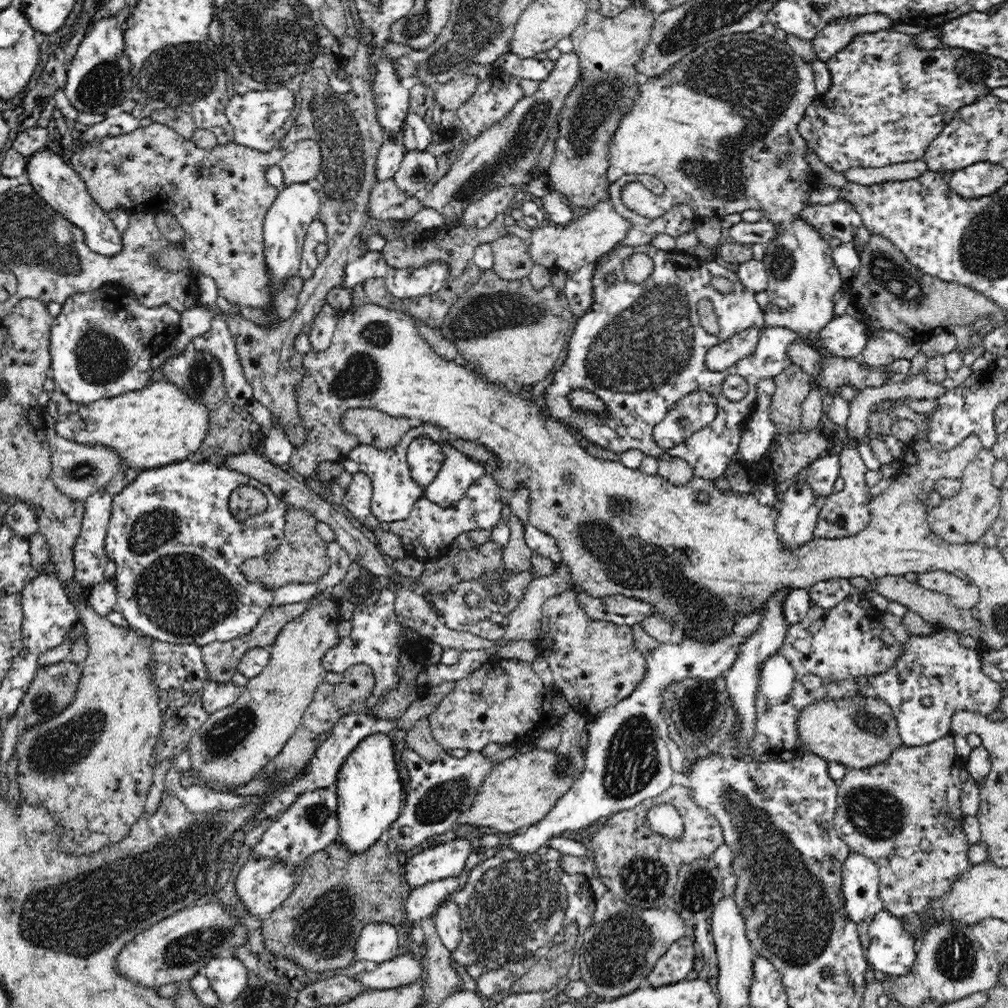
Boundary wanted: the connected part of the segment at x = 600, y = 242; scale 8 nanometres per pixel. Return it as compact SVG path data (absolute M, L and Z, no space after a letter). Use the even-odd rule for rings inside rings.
M602 199L593 206L592 210L578 213L577 217L566 226L546 222L526 230L513 223L512 226L507 226L507 231L508 234L516 235L526 243L534 263L542 264L553 271L576 272L582 266L594 263L598 257L614 249L622 238L626 238L630 228L632 223L618 214L609 201Z

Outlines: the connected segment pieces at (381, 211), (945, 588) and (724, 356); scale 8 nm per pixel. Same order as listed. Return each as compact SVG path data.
M393 178L378 181L372 188L368 200L367 218L380 220L410 219L422 210L422 195L408 195L398 189Z
M946 571L920 573L916 582L926 590L948 595L952 603L963 609L972 609L979 602L980 589L978 586Z
M748 328L731 340L712 346L705 355L706 367L711 372L723 372L736 362L750 357L755 352L761 330Z

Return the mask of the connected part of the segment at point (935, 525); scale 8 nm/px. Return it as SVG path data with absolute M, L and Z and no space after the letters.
M982 447L968 463L961 476L961 488L953 497L946 497L940 506L928 510L928 526L943 541L955 544L978 543L996 520L1001 507L1000 489L993 483L993 466L997 461L991 449Z

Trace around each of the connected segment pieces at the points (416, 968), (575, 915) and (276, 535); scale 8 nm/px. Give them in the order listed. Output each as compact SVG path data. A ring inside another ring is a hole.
M404 953L395 956L392 960L379 963L375 970L362 971L355 978L364 984L367 990L388 990L409 983L422 982L422 970L420 956Z
M544 846L536 853L516 853L512 849L502 848L494 856L478 863L470 871L464 887L450 896L461 913L460 946L451 953L453 964L468 966L480 963L486 970L508 969L516 978L520 978L542 951L564 942L564 928L574 922L579 933L574 950L578 953L584 941L583 934L593 920L596 898L590 889L589 878L582 873L566 871L560 866L562 859L564 854Z
M186 458L183 461L166 466L140 470L138 476L129 485L126 485L118 494L113 495L110 520L106 534L106 554L108 554L110 560L116 563L116 574L113 578L117 591L116 610L122 613L129 627L140 630L145 636L172 644L196 644L202 647L214 641L224 642L226 640L232 640L232 638L240 638L240 636L250 634L254 626L258 624L260 618L272 607L275 590L246 579L244 574L242 574L241 566L245 560L268 555L278 548L281 539L283 539L285 535L286 509L287 504L282 501L280 497L275 495L268 485L241 472L230 470L229 467L214 464L212 460L192 462ZM240 485L256 487L259 491L262 491L268 499L268 506L266 506L264 513L252 516L244 523L234 519L228 506L229 496L233 490Z

